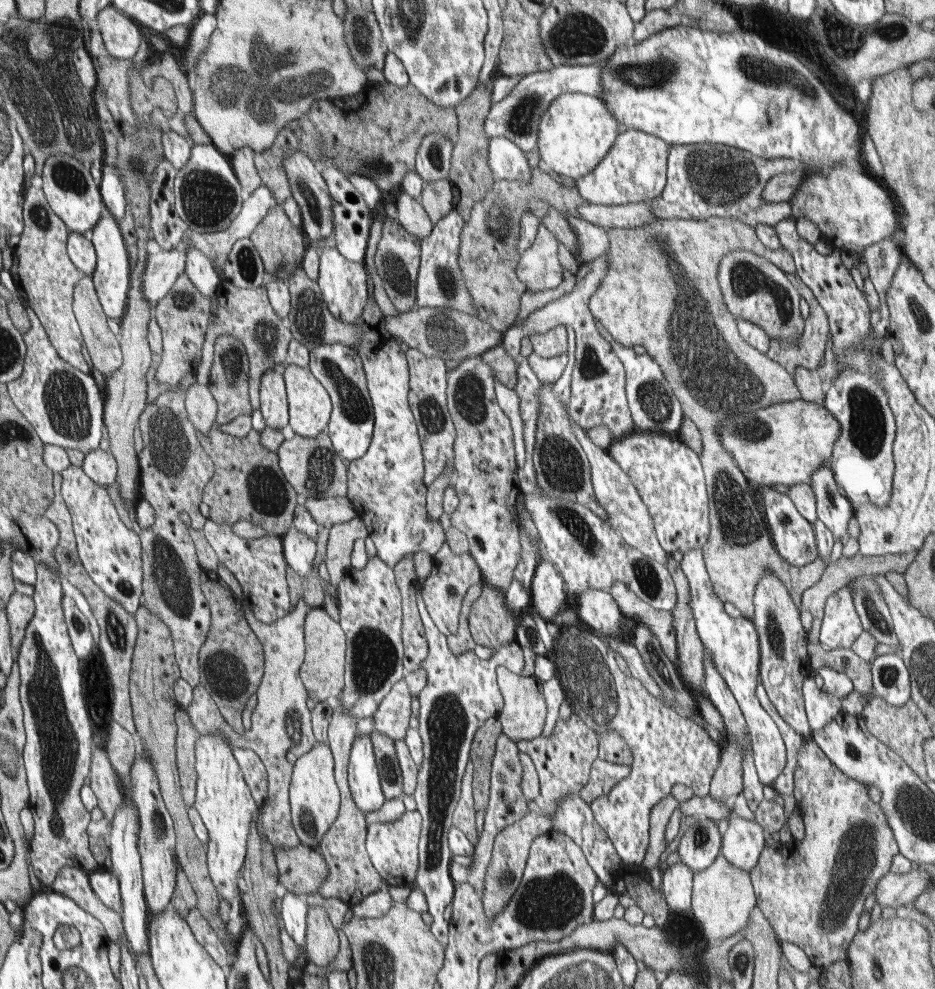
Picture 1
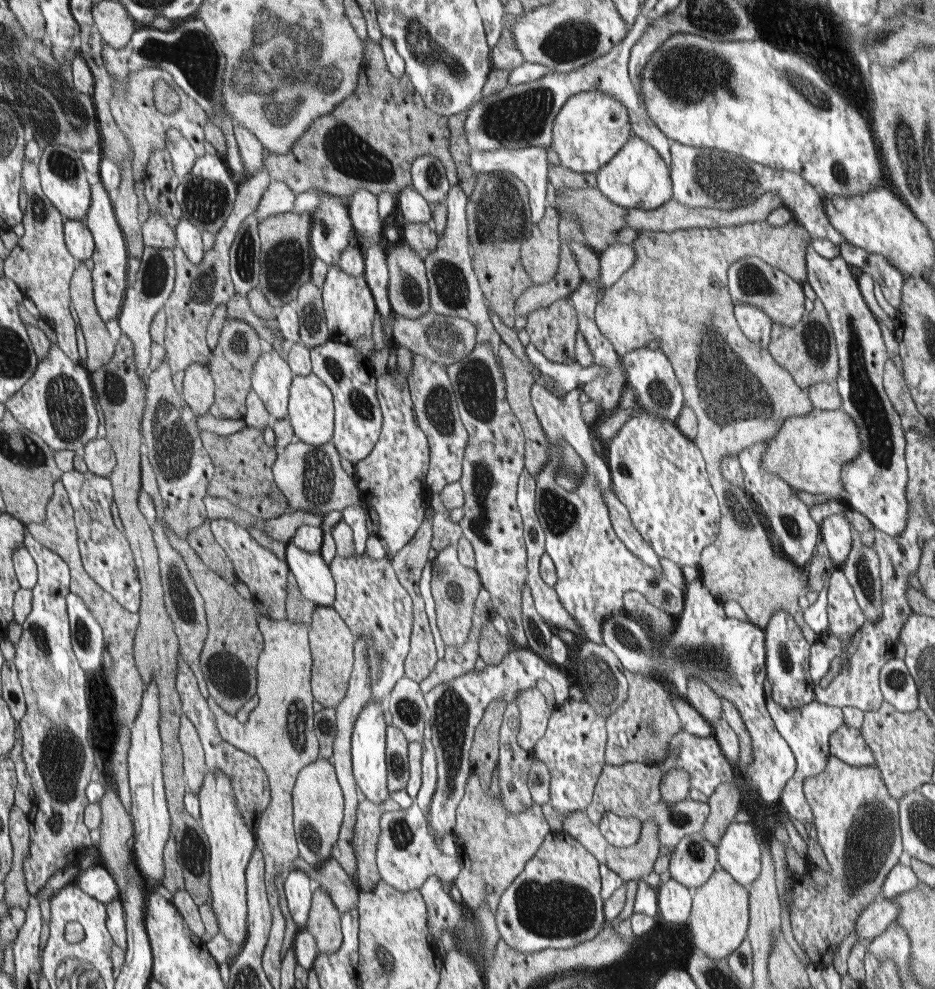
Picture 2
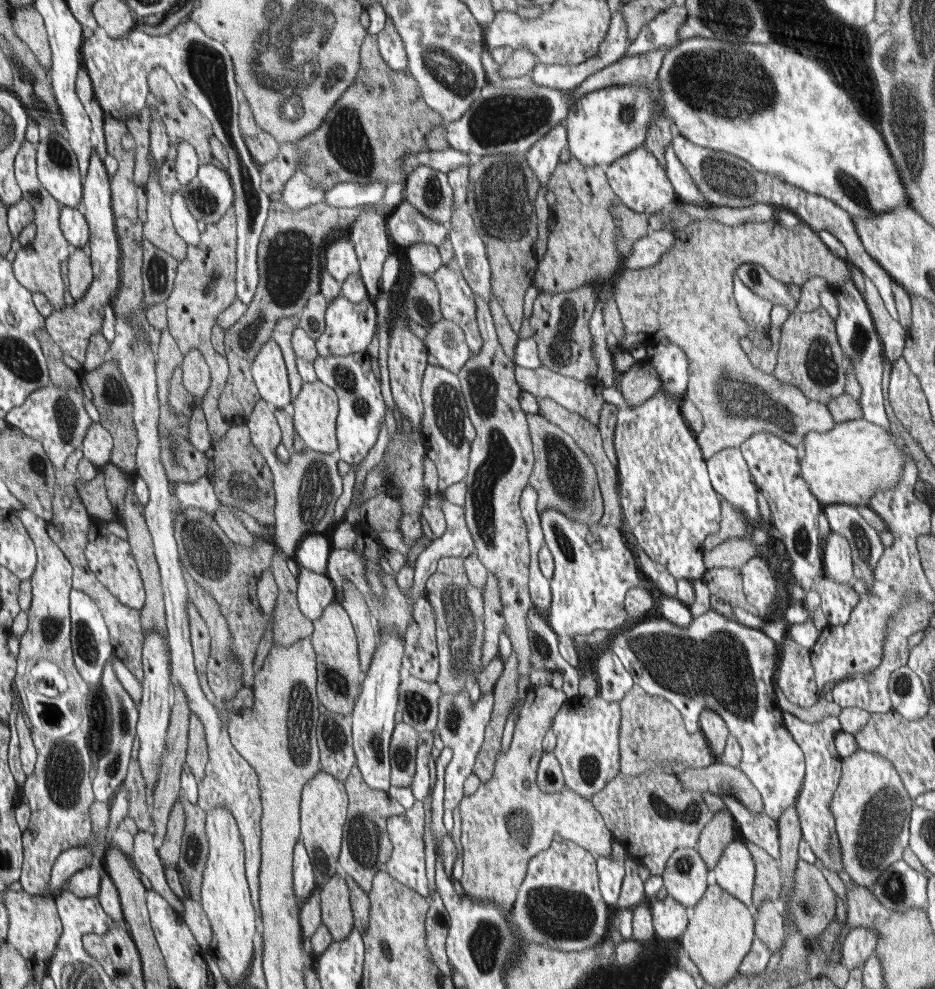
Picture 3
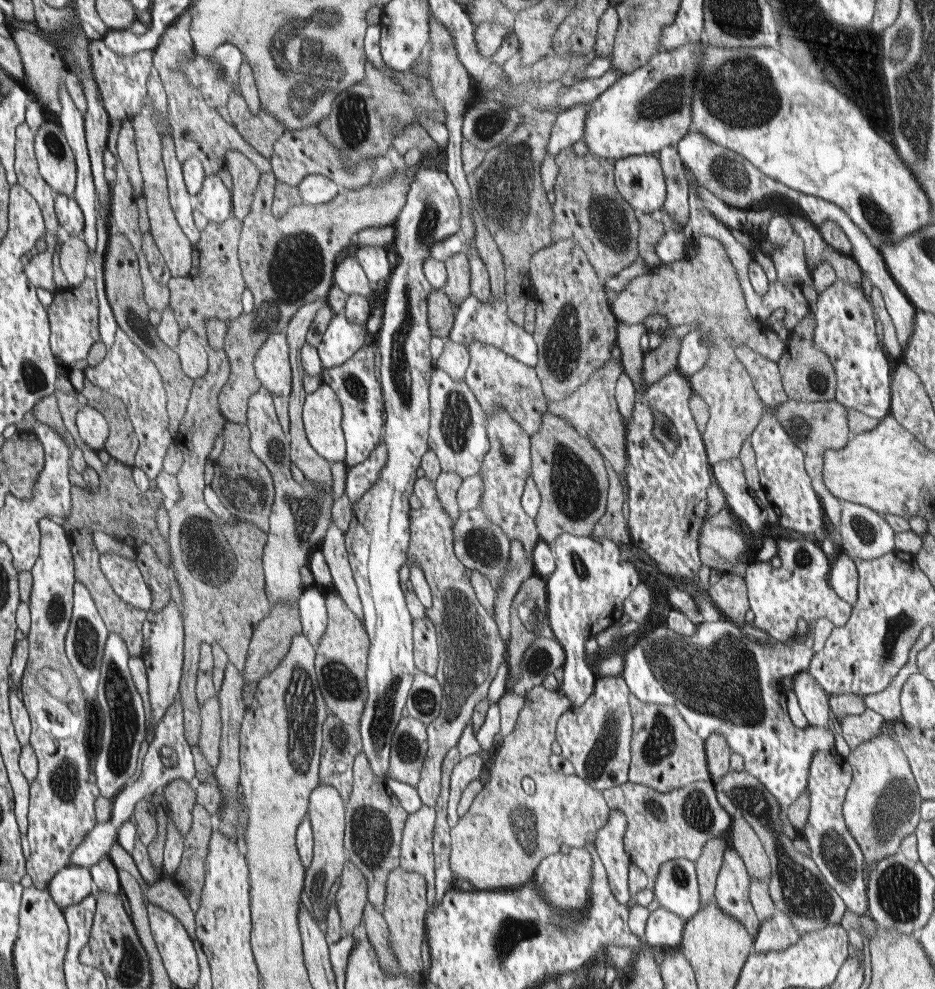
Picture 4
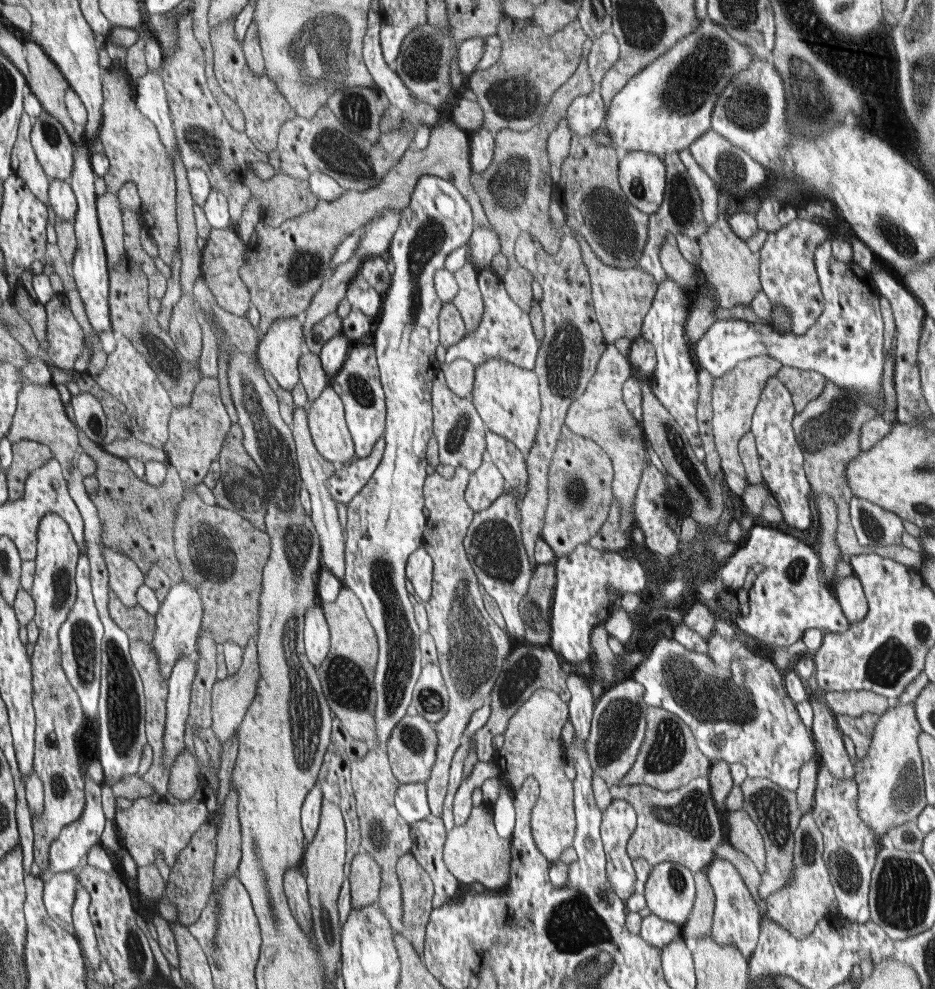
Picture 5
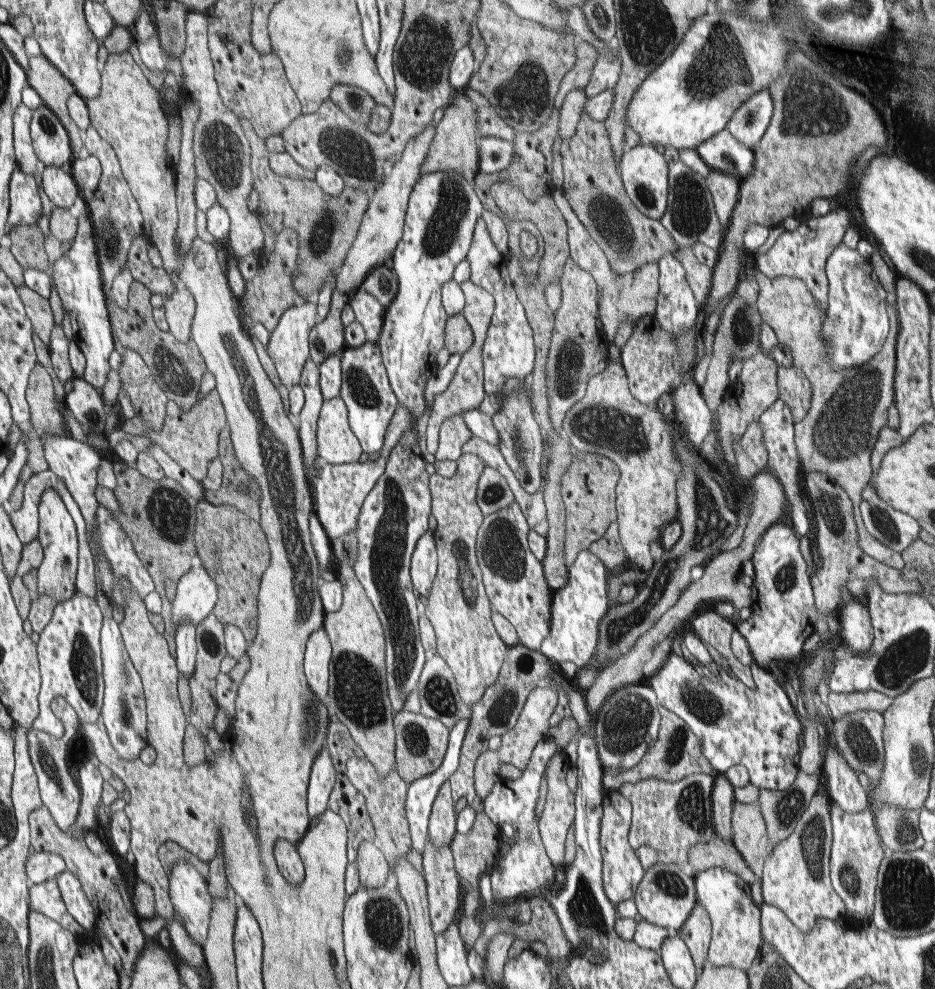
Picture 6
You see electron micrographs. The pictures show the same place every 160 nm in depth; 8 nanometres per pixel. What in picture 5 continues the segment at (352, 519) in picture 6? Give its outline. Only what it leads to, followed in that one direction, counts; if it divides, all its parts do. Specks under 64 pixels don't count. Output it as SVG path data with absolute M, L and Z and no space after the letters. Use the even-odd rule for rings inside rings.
M382 436L373 446L371 453L363 459L355 458L349 467L339 464L326 481L330 496L336 502L348 505L371 479L382 460L385 451L385 438Z

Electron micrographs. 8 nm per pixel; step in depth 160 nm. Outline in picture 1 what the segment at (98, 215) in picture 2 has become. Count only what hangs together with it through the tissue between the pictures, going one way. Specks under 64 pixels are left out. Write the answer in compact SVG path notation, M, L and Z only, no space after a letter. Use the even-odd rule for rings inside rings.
M104 211L102 218L96 223L89 235L98 254L98 264L92 276L100 305L108 319L122 319L127 308L128 292L131 286L131 268L133 260L129 257L124 237L113 214Z

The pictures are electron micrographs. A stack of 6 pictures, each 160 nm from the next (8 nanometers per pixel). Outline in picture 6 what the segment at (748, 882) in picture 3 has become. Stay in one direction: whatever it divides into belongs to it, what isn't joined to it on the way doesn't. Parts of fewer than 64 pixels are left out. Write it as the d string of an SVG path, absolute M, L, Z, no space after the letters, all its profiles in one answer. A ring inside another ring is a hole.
M709 868L695 876L695 899L708 913L711 941L707 958L716 966L734 966L747 971L759 956L761 907L751 897L751 886L727 868Z

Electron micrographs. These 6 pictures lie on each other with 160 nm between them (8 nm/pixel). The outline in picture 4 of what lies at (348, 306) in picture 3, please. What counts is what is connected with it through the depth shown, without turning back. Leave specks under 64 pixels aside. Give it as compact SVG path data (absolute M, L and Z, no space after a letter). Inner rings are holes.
M334 314L318 344L323 368L344 364L360 347L371 344L373 336L365 325L352 325L344 314Z

